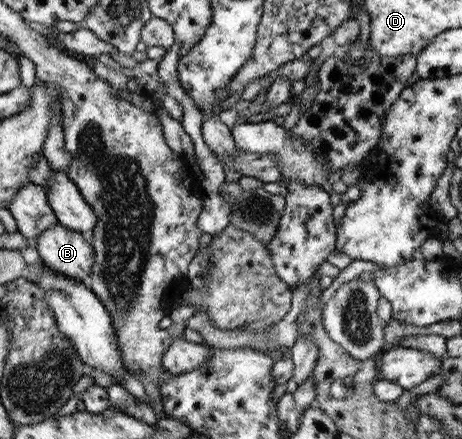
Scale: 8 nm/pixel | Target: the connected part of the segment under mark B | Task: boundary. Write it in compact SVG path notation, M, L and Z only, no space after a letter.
M56 221L36 239L38 259L42 260L46 268L70 280L88 285L87 277L94 264L94 253L84 236Z

